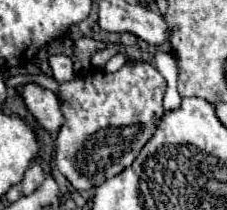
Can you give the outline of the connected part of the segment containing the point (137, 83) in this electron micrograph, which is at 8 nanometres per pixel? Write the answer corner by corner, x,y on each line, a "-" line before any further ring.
52,55
48,61
56,81
60,83
60,103
62,113
66,117
66,123
64,127
60,127
56,139
56,167
66,175
66,179
76,191
88,191
92,187
98,187
106,179
122,173
126,167
130,167
136,155
140,153
142,145
154,135
156,123
164,115
162,97
166,93
166,79
150,63
124,65
116,73
106,73
98,69
92,71
92,75
78,77
74,73
72,59
68,55

